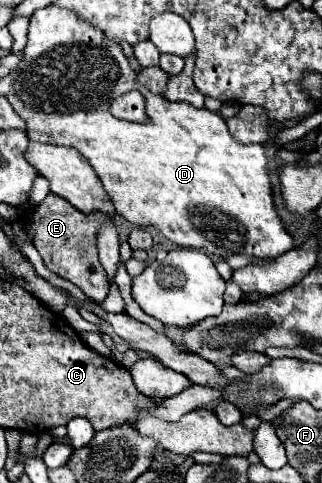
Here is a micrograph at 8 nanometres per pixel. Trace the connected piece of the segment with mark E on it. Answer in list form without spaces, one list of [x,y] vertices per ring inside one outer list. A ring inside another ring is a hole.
[[[49,193],[37,209],[27,211],[21,221],[29,225],[35,231],[35,247],[43,257],[43,263],[49,271],[61,275],[63,279],[69,279],[73,285],[77,285],[89,299],[103,301],[109,293],[109,281],[107,275],[97,259],[97,235],[101,227],[107,223],[107,217],[103,213],[91,213],[85,215],[77,211],[69,201],[63,197],[57,197]]]

